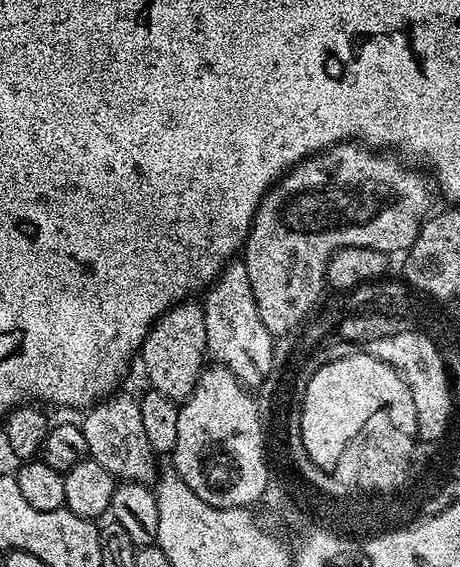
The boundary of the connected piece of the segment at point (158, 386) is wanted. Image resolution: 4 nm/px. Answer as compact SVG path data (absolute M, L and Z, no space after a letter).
M187 300L164 311L142 342L140 362L141 358L146 378L150 381L149 389L160 392L160 396L168 396L168 400L179 404L190 398L208 358L201 305L197 301L194 303L194 300Z

